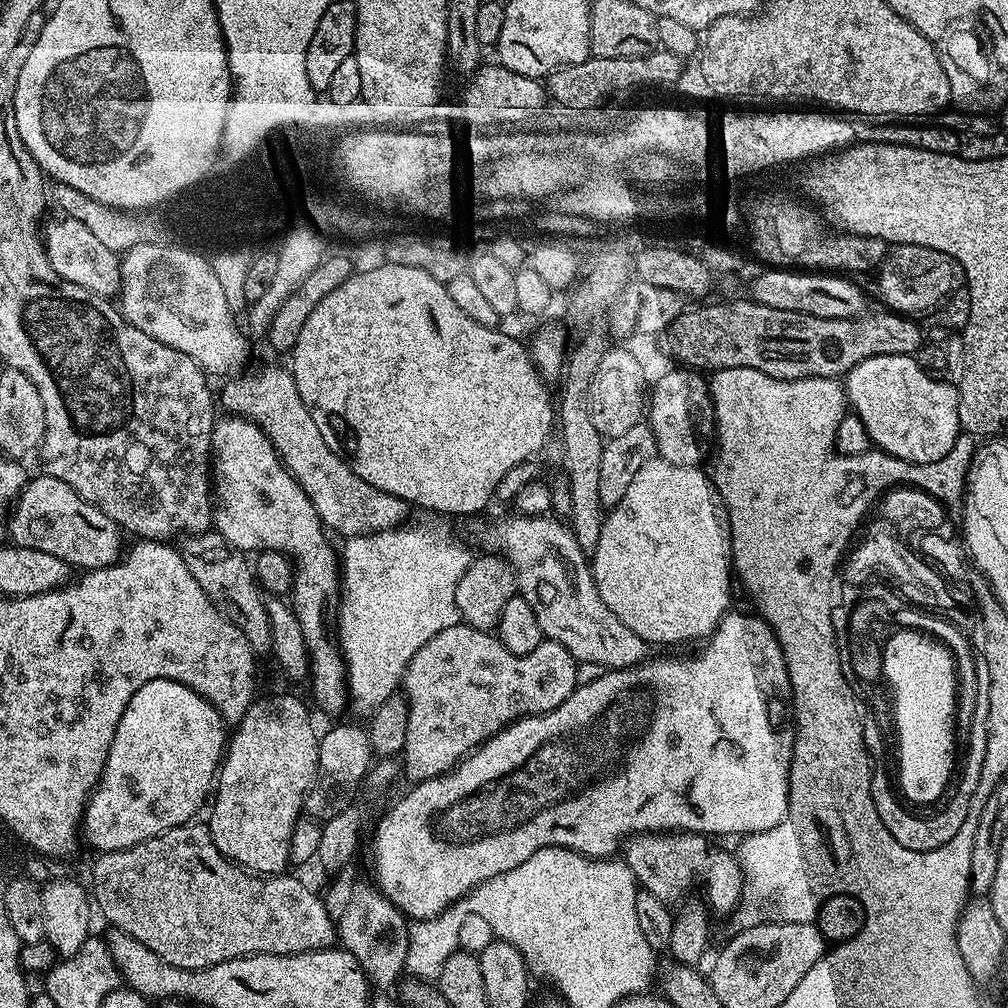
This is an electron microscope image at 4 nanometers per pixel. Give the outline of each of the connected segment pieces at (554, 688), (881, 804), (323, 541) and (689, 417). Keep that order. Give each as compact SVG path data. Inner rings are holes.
M463 622L454 626L446 626L446 630L442 630L442 634L434 634L434 638L430 638L430 642L426 642L426 646L422 646L422 650L418 650L418 654L414 654L414 658L410 658L410 662L404 671L402 695L408 700L410 722L406 722L406 742L402 753L403 775L405 777L409 776L409 781L412 782L441 776L443 772L448 772L456 767L473 748L479 748L491 736L502 731L507 724L514 723L522 716L546 714L550 710L562 706L562 702L566 702L566 698L570 698L570 694L578 687L576 682L577 663L578 661L566 650L566 646L547 638L535 650L530 650L530 654L510 654L510 650L506 650L506 646L502 646L500 639L493 635L491 631L483 632L477 628L471 628L469 624Z
M983 657L976 659L976 674L978 692L976 696L975 708L973 718L971 721L971 734L969 736L969 758L963 766L963 776L961 785L958 786L958 791L955 798L950 800L949 805L938 814L938 818L919 819L914 821L910 814L899 809L895 797L889 785L884 784L880 790L880 782L874 780L871 784L871 798L874 799L874 808L878 813L878 818L881 819L882 824L886 830L890 831L894 840L906 850L914 850L915 853L925 853L927 850L936 850L940 846L944 846L958 834L958 830L962 828L963 822L966 820L966 814L969 813L970 799L974 796L977 790L979 775L982 772L982 760L986 754L987 742L987 720L988 712L990 710L990 692L991 692L991 676L988 663Z
M241 416L221 417L212 430L212 473L214 528L234 547L245 554L259 554L265 549L284 553L294 565L293 582L290 591L290 605L296 612L302 626L302 635L308 648L308 661L311 664L310 685L316 704L328 716L336 716L343 708L349 707L348 671L344 656L340 653L337 637L328 629L328 611L337 607L340 599L341 557L332 549L328 541L329 533L320 521L318 510L314 510L305 491L280 460L273 444L263 429L251 420Z
M684 366L673 369L651 385L646 422L652 428L659 459L695 468L708 452L708 439L714 436L716 415L712 412L712 393L709 381L699 371Z

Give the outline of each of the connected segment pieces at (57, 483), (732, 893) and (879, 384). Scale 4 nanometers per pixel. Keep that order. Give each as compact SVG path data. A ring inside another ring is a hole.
M39 474L27 481L24 488L21 490L20 495L16 497L11 509L10 515L8 517L8 530L7 535L12 536L11 543L17 548L33 548L34 550L43 550L46 554L54 554L54 558L62 558L67 564L71 564L73 569L76 570L91 570L94 568L109 568L111 564L116 564L122 558L122 553L125 551L126 543L124 544L124 539L126 539L125 533L122 531L119 524L114 522L114 518L106 518L106 514L102 514L102 510L98 510L98 506L94 506L90 502L86 502L86 498L82 498L78 493L76 493L73 488L66 486L66 482L62 482L58 478L47 474Z
M641 832L623 845L622 859L633 871L637 885L643 891L654 894L654 898L662 898L664 904L675 905L675 900L682 899L695 884L701 884L708 899L707 907L713 913L716 911L718 915L727 917L736 911L744 894L744 869L731 851L727 852L716 844L719 843L706 836L697 836L695 832Z
M882 354L878 358L866 358L866 362L858 362L858 366L846 373L846 400L862 426L866 426L868 437L879 451L889 452L894 458L911 464L929 464L948 459L954 442L962 435L957 385L947 384L944 378L926 371L916 361L915 355Z

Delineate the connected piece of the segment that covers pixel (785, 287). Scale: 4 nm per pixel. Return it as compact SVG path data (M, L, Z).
M772 268L771 270L764 270L761 276L753 278L750 296L762 306L774 306L774 310L794 310L802 314L814 314L818 318L850 318L851 316L861 315L865 311L866 305L864 305L863 290L848 280L851 279L840 274L821 274L807 270Z

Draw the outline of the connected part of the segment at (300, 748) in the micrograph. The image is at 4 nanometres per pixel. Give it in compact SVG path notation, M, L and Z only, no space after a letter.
M264 696L252 701L250 710L241 718L239 724L235 725L230 739L226 745L226 751L223 761L218 769L218 779L214 784L214 799L212 804L212 817L206 820L210 834L214 838L214 846L218 846L220 853L232 861L239 864L241 868L246 868L250 872L261 876L275 876L285 871L284 867L290 864L290 834L294 834L294 822L305 811L308 791L312 789L313 782L316 781L316 767L318 766L318 746L320 745L320 736L316 728L312 725L312 716L308 713L308 708L296 696Z

